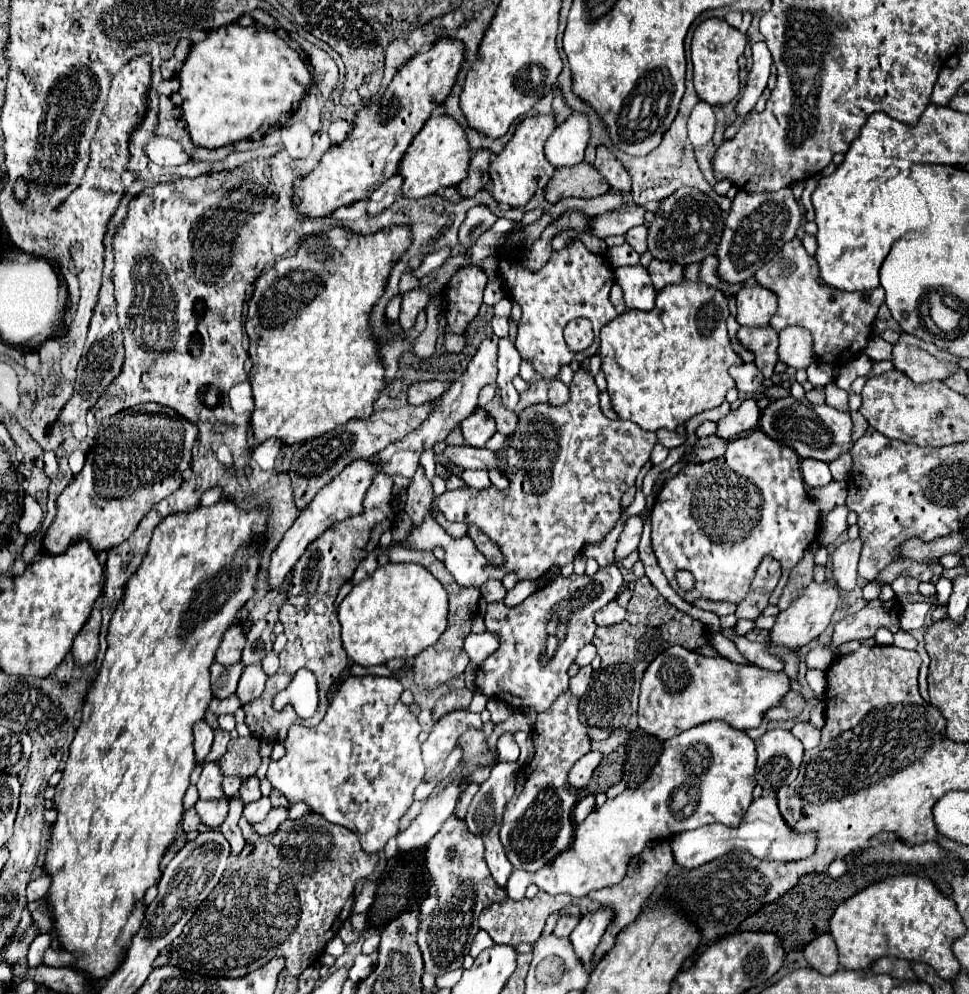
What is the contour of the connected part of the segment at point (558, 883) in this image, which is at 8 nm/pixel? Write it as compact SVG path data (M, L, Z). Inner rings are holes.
M717 721L703 723L701 727L691 727L689 731L683 731L681 735L667 739L663 743L663 753L657 765L651 769L651 775L647 781L643 781L633 789L625 789L615 799L607 799L603 807L593 809L589 817L581 825L577 825L573 835L573 847L557 855L551 867L543 867L537 873L515 869L507 881L507 895L513 901L521 901L525 895L525 889L531 883L535 883L539 889L551 895L567 893L571 897L585 897L595 889L603 889L619 883L625 877L629 859L633 855L639 855L647 847L647 843L655 839L671 837L681 831L697 829L709 823L723 823L729 827L737 827L749 803L753 801L751 793L757 785L755 769L757 769L757 753L755 753L753 739L745 731L737 731L725 723L717 723Z

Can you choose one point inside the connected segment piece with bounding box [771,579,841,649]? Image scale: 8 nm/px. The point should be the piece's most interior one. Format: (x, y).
(810, 613)

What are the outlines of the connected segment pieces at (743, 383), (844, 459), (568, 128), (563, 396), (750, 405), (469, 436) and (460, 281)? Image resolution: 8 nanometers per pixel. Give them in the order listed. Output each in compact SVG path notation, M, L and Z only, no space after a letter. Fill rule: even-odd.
M755 363L733 365L733 367L729 369L729 373L731 373L731 377L735 379L739 391L743 391L743 393L757 393L757 391L761 391L763 375L761 375L761 371L757 369Z
M849 453L841 455L833 463L829 463L829 467L831 467L833 481L847 481L849 479L849 471L851 471L851 455Z
M573 113L567 121L563 121L561 125L557 125L555 133L547 139L547 143L545 143L545 155L547 155L547 159L555 167L573 167L573 165L577 165L577 163L583 161L585 147L589 145L589 139L591 139L591 129L589 129L587 115Z
M559 379L549 383L549 405L565 405L569 401L569 387Z
M745 399L737 411L731 411L717 425L717 435L723 439L733 439L733 435L743 435L743 431L751 431L759 425L761 409L755 399Z
M475 409L473 415L469 415L463 423L461 423L461 431L463 437L467 441L467 445L471 447L485 447L485 443L493 437L495 423L493 419L489 419L489 415L485 415L485 411Z
M479 265L459 269L445 287L445 313L453 333L463 333L483 303L483 271Z

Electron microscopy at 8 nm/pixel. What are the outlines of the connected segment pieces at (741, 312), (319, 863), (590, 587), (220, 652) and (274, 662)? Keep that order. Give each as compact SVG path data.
M755 279L745 281L743 287L737 291L735 299L739 325L749 327L769 325L769 319L777 309L777 295L773 295L773 291L769 291L767 287L759 287Z
M309 813L295 821L287 819L273 835L257 835L245 819L239 821L239 827L243 837L253 843L253 851L227 867L221 883L209 893L209 899L197 907L183 933L171 943L169 963L211 977L243 977L257 971L273 957L285 957L287 973L299 977L321 959L327 943L349 919L355 903L355 885L359 879L373 875L379 855L361 851L361 843L353 831L329 823L317 813Z
M611 563L607 567L601 567L591 577L587 575L579 577L575 573L569 577L557 575L553 581L549 581L545 587L529 595L517 607L507 607L503 601L489 603L485 613L485 625L487 625L487 631L499 637L499 649L493 655L489 655L489 659L485 659L483 665L479 665L477 679L475 679L479 691L487 697L487 701L497 699L511 705L513 709L533 709L537 713L547 711L557 699L557 695L569 689L569 673L567 673L569 665L575 661L581 647L593 641L593 635L597 629L593 615L609 601L615 599L621 583L623 583L621 571L615 563Z
M231 625L227 629L227 633L223 635L223 641L217 649L217 657L215 661L221 663L221 665L233 665L233 663L239 663L241 661L241 651L245 647L245 635L241 631L239 625Z
M271 651L271 653L261 661L261 667L263 667L263 671L265 671L267 675L275 675L277 669L279 669L279 659L277 659L277 655Z

